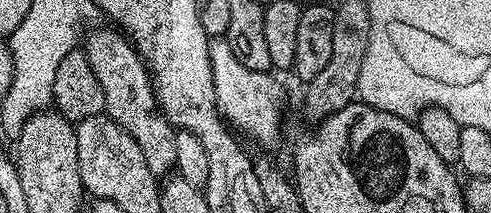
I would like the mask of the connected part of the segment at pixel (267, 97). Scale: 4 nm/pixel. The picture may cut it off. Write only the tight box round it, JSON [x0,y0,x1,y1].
[209,39,285,147]

